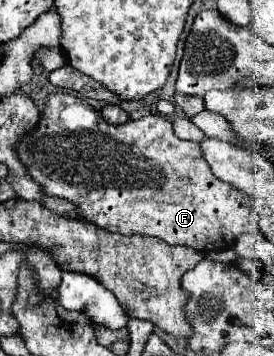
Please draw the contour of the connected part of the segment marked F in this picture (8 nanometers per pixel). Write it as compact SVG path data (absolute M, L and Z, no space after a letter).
M56 93L46 99L46 109L40 117L38 129L26 135L16 149L30 175L48 195L72 201L88 221L94 221L110 233L158 237L170 245L186 245L196 251L218 251L222 247L232 247L238 235L256 231L258 227L256 215L250 207L250 197L214 177L202 157L200 145L178 139L172 123L162 115L146 115L112 127L104 121L102 113L92 109L86 101Z

